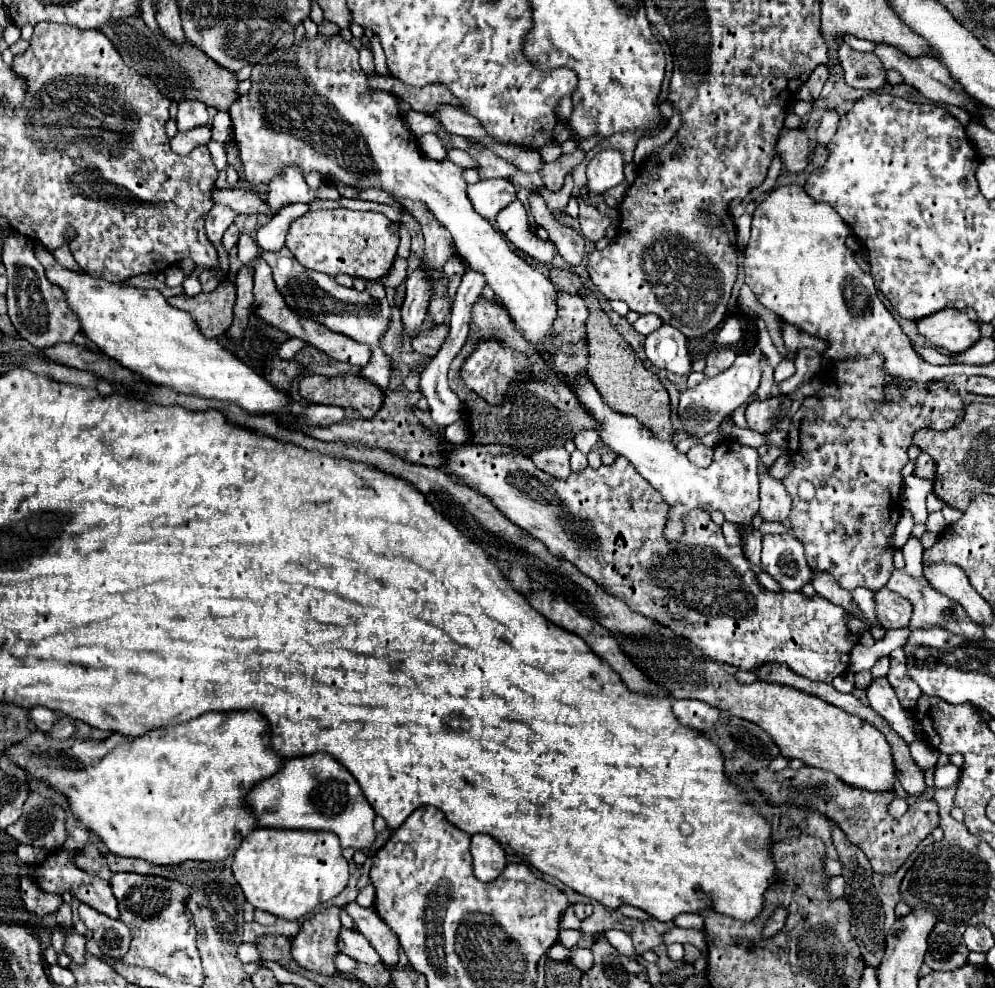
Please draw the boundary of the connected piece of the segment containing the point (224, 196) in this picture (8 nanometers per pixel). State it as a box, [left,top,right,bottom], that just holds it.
[212,188,268,214]

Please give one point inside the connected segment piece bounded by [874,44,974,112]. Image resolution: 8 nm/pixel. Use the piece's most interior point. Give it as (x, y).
(928, 76)

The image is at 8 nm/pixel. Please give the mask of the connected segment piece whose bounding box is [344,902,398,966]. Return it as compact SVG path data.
M356 902L346 904L344 910L354 918L356 928L376 948L384 964L396 966L398 964L398 940L396 940L396 934L384 924L384 920L380 920L378 912L374 908L362 908Z

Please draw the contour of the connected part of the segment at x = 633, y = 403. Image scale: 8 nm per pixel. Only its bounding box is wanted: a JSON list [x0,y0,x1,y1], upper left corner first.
[586,296,674,441]

